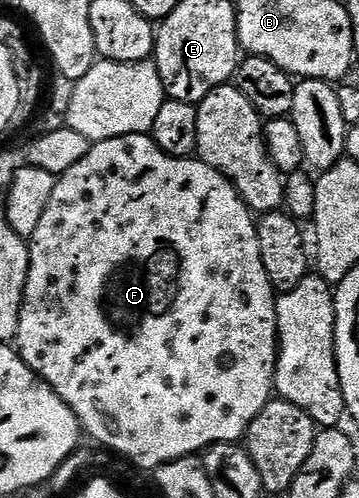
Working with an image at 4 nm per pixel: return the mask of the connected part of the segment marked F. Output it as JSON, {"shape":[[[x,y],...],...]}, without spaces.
{"shape":[[[149,134],[145,135],[125,135],[124,137],[112,137],[105,139],[91,146],[89,153],[80,157],[72,169],[68,169],[64,174],[57,176],[54,192],[50,198],[48,209],[44,217],[40,217],[40,229],[36,229],[34,238],[29,244],[30,248],[30,272],[26,274],[26,290],[22,296],[22,309],[18,313],[18,334],[16,336],[16,350],[22,356],[22,360],[44,380],[48,386],[56,386],[62,395],[66,395],[70,403],[74,404],[75,411],[85,419],[86,426],[97,435],[99,439],[105,439],[108,444],[112,443],[116,447],[123,449],[123,456],[135,463],[138,467],[149,467],[155,469],[162,467],[174,460],[185,459],[193,456],[196,452],[205,452],[206,448],[213,447],[216,443],[233,443],[241,440],[245,436],[246,430],[250,427],[250,422],[258,416],[267,403],[271,402],[275,394],[274,389],[274,366],[278,360],[278,314],[274,308],[276,302],[276,287],[268,276],[268,269],[262,264],[260,257],[260,245],[258,244],[258,229],[252,212],[242,201],[237,189],[230,184],[216,169],[209,167],[197,157],[189,159],[177,159],[171,155],[166,155],[154,144],[153,138]]]}

